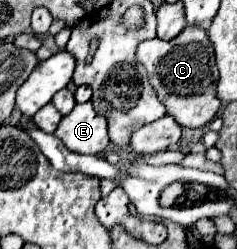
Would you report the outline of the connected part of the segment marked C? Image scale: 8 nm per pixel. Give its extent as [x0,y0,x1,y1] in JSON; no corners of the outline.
[137,27,221,127]

